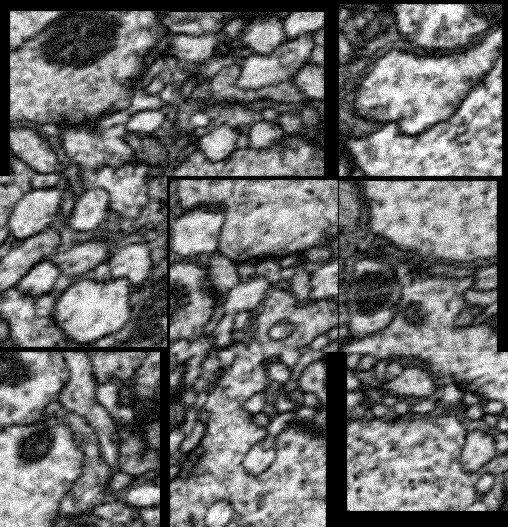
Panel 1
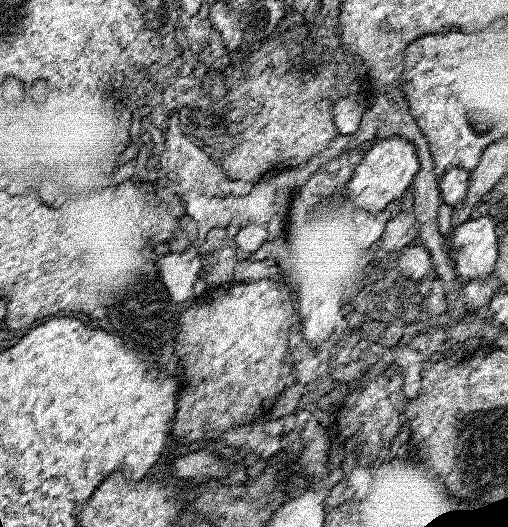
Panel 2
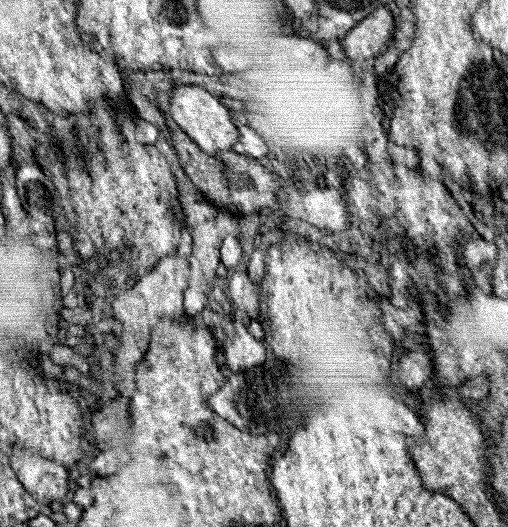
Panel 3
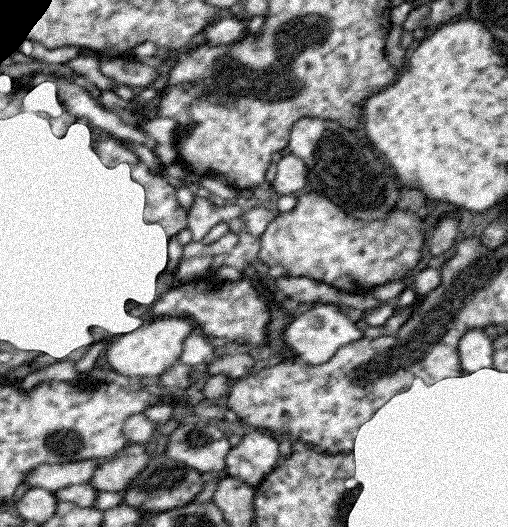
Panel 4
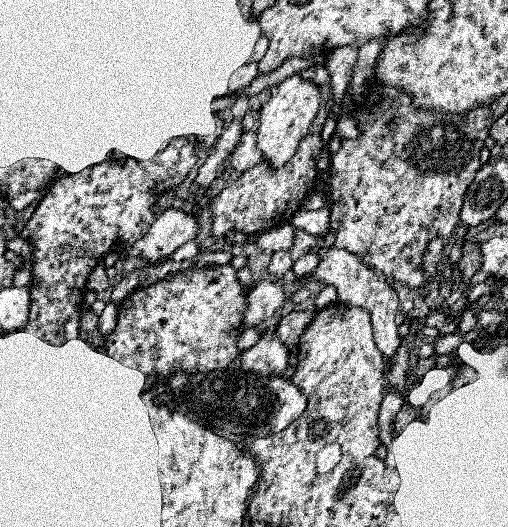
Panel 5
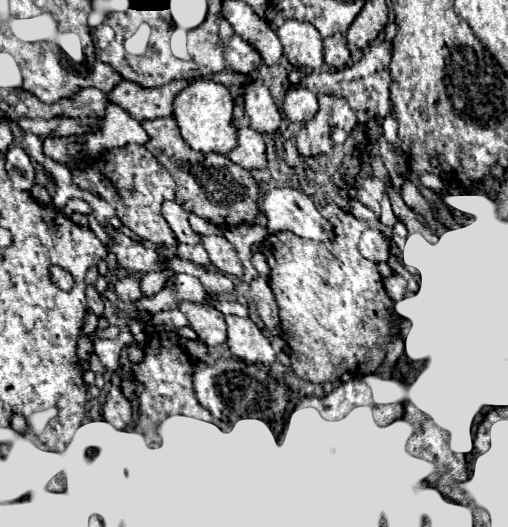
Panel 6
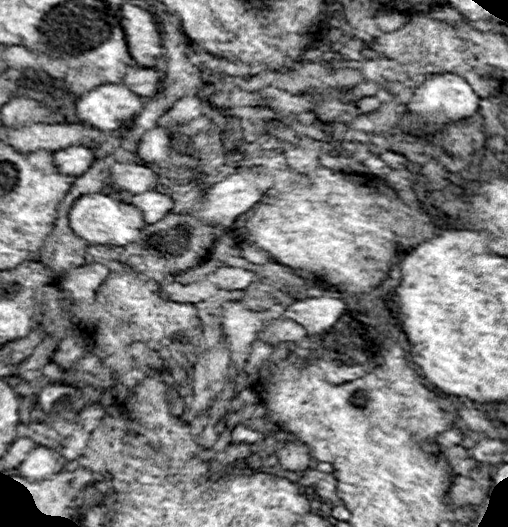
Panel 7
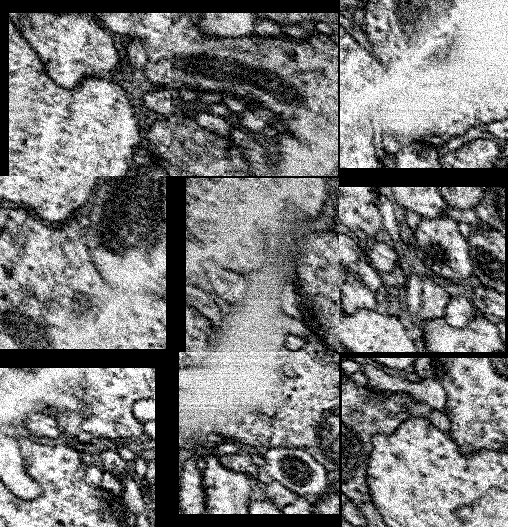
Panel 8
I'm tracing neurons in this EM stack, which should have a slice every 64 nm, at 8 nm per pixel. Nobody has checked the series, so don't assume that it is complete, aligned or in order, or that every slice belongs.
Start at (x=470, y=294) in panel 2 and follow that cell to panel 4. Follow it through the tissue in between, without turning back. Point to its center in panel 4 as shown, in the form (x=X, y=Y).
(x=251, y=462)

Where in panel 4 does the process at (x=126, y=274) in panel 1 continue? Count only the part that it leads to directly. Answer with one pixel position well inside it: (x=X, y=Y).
(x=199, y=350)

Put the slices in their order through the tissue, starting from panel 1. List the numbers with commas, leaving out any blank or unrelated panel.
1, 6, 7, 2, 3, 5, 8, 4

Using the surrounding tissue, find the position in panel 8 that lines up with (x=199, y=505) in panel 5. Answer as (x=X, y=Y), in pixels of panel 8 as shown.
(x=38, y=174)

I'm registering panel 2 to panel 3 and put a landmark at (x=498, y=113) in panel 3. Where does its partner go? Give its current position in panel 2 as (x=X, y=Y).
(x=483, y=450)

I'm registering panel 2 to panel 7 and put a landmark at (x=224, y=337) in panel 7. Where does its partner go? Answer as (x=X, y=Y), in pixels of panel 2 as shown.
(x=203, y=190)

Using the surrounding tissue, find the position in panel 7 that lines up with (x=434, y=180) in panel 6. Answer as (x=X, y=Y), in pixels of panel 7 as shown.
(x=294, y=54)

